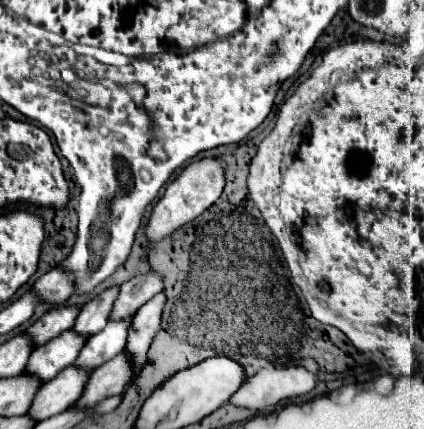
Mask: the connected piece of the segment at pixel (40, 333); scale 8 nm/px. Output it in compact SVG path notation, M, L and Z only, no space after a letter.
M78 304L78 306L54 306L40 320L36 320L26 332L32 336L36 346L42 346L48 340L56 338L60 332L70 330L72 322L76 320L76 314L80 314L80 310L82 310L82 304Z

